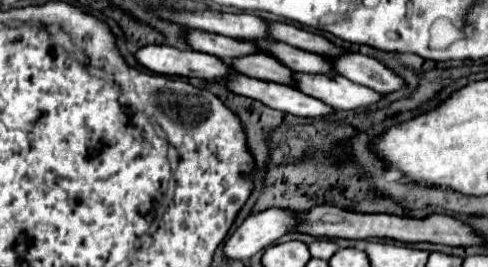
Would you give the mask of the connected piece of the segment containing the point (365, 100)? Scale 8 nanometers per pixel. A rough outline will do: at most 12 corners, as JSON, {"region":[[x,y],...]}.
{"region":[[295,73],[297,89],[353,111],[383,99],[341,75]]}

